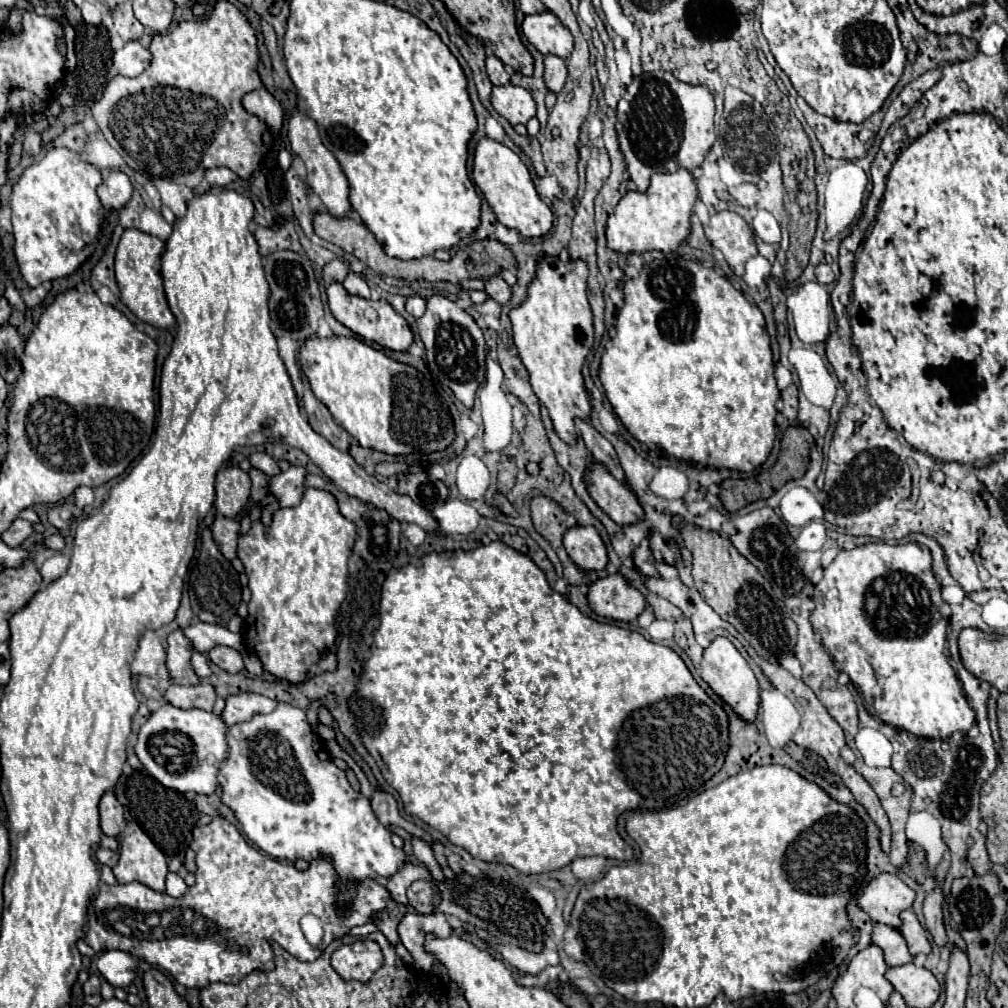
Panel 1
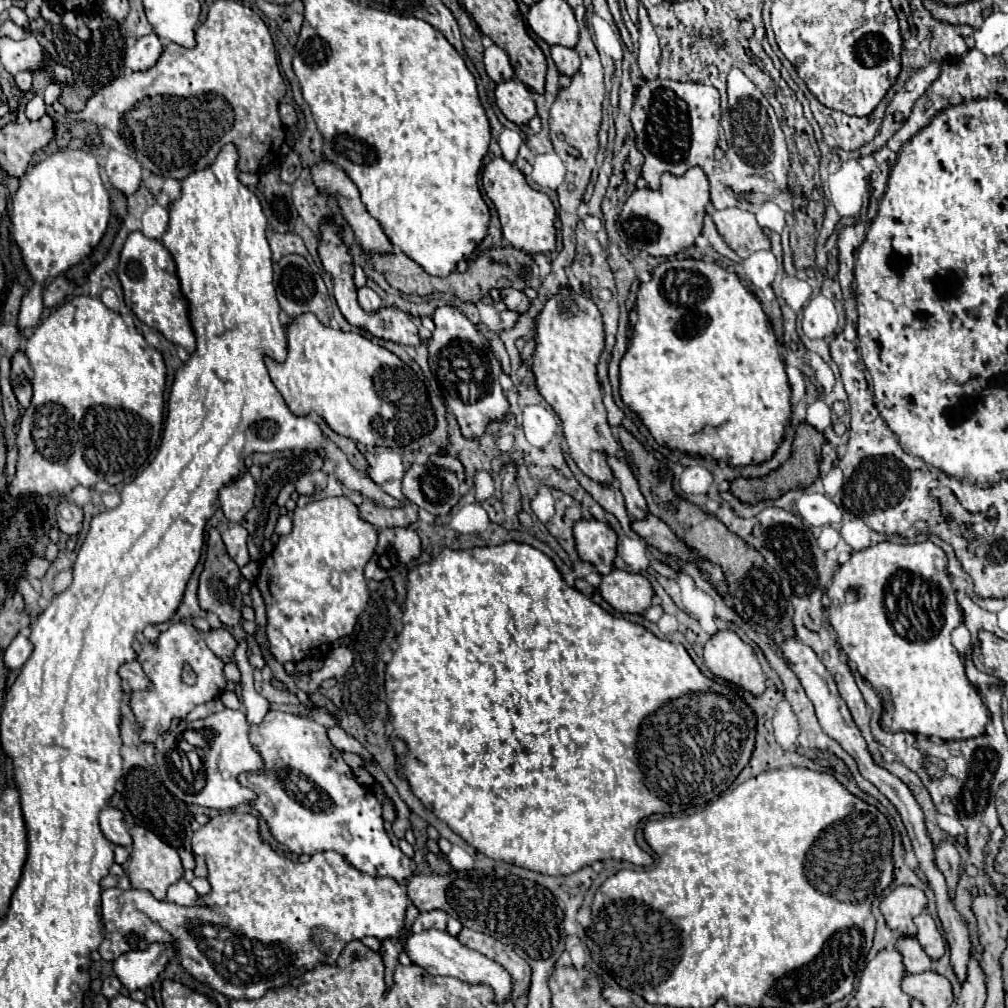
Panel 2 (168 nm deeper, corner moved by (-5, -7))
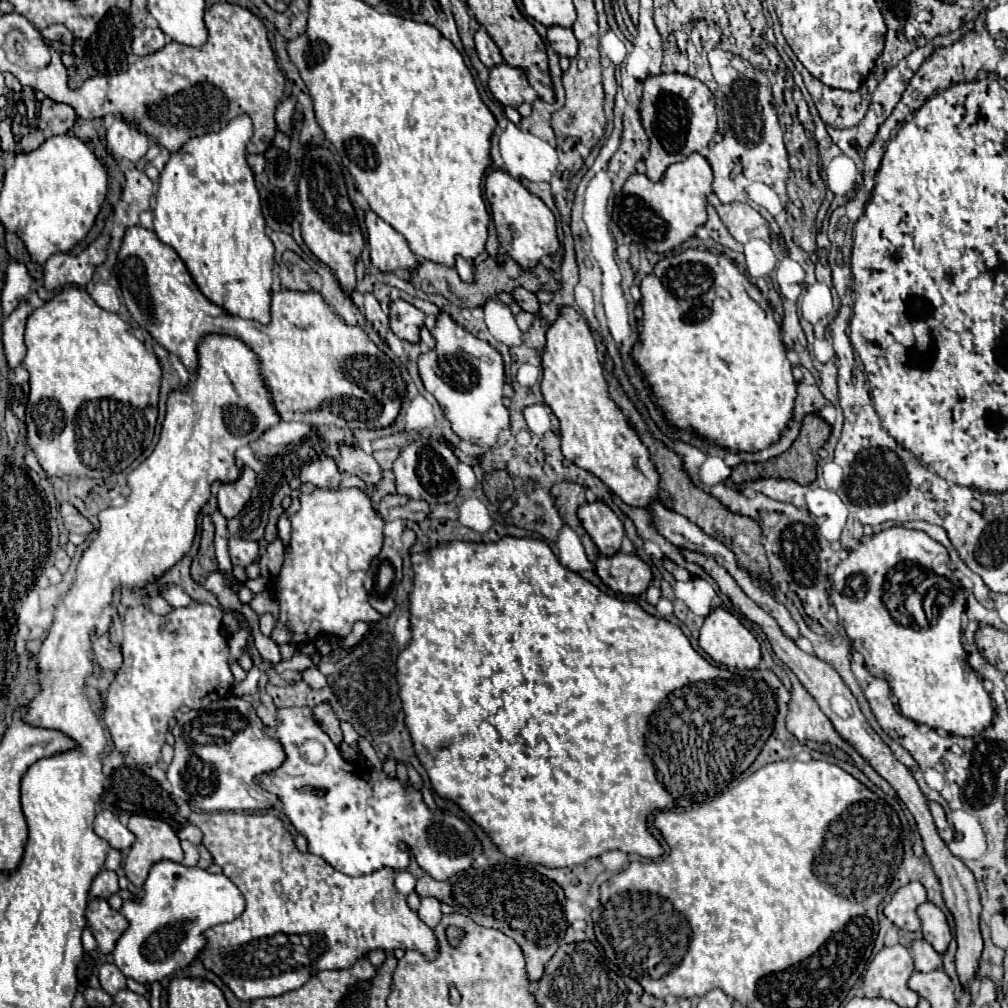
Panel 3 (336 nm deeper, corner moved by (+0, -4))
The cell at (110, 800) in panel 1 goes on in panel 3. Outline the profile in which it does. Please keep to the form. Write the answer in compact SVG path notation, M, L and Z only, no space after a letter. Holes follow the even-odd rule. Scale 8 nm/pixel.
M111 811L97 813L97 817L93 821L93 829L101 839L105 839L111 847L115 847L119 851L129 849L135 841L135 835L125 825L121 825L117 815L113 815Z

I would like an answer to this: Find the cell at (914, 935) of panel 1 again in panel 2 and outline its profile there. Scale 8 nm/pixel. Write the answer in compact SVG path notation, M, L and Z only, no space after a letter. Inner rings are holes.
M924 910L922 914L918 914L914 918L914 924L918 926L918 942L922 944L922 948L926 950L926 954L932 960L942 958L942 954L946 952L946 940L942 936L942 930L936 926L936 920L928 914L928 910Z

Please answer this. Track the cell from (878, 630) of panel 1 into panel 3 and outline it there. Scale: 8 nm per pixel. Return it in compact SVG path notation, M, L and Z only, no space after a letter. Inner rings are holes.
M891 527L849 551L829 581L833 591L841 595L841 599L833 599L833 605L841 617L847 637L853 641L853 649L863 655L865 667L873 677L885 679L889 683L891 693L897 697L899 713L931 729L943 729L961 737L975 737L991 725L993 703L989 693L983 689L981 677L967 665L967 653L961 645L961 615L965 611L965 593L949 565L951 561L945 547L933 541L927 533L905 527ZM925 579L929 581L925 589L927 609L923 609L925 621L919 621L907 609L907 589L911 583L911 593L919 591Z

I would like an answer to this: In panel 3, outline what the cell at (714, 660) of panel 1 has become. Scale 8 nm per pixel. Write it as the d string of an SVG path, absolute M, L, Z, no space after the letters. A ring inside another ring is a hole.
M715 609L709 613L709 617L705 617L705 623L703 623L701 635L699 635L699 647L721 667L753 671L753 669L759 669L759 663L761 663L759 643L753 637L753 633L749 629L745 629L741 625L741 621L725 609Z

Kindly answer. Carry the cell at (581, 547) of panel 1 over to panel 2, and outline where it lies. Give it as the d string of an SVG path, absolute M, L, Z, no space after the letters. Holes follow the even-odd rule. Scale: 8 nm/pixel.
M596 518L580 520L574 526L574 538L582 560L594 566L604 564L608 568L614 564L618 536L606 522L600 522Z

